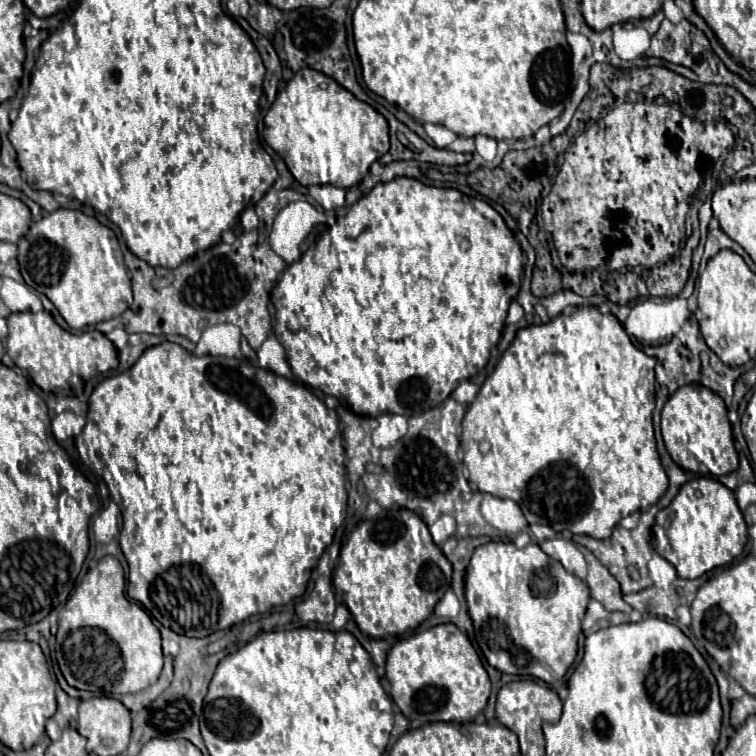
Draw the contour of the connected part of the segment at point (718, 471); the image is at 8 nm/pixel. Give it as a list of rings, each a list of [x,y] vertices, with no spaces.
[[[685,385],[669,397],[661,413],[661,433],[671,459],[689,475],[721,477],[739,467],[727,407],[721,397],[703,385]]]

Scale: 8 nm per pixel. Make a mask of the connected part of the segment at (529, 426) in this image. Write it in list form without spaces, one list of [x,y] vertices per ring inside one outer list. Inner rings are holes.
[[[579,307],[579,309],[575,309],[571,315],[559,315],[559,317],[555,317],[553,321],[549,321],[549,323],[545,323],[545,325],[527,325],[527,327],[519,329],[517,335],[515,335],[515,339],[513,339],[513,343],[511,343],[509,349],[503,353],[499,365],[497,365],[495,371],[487,377],[487,381],[483,383],[477,399],[469,405],[469,409],[467,409],[465,417],[463,417],[461,449],[463,449],[463,465],[465,465],[467,471],[469,471],[469,483],[475,485],[477,491],[481,491],[481,493],[491,493],[491,495],[495,495],[495,497],[511,499],[511,501],[515,501],[517,505],[521,505],[521,511],[523,511],[527,523],[531,523],[531,525],[533,525],[533,523],[549,525],[549,527],[553,527],[557,533],[561,533],[563,529],[569,529],[571,533],[583,533],[583,535],[595,537],[595,539],[605,539],[605,537],[609,537],[609,533],[613,531],[613,527],[615,527],[623,517],[627,517],[627,515],[631,515],[631,513],[635,513],[635,511],[645,511],[645,509],[649,509],[651,505],[655,505],[655,503],[659,501],[659,497],[661,497],[661,495],[665,493],[665,489],[667,489],[667,475],[665,475],[665,471],[663,471],[663,467],[661,467],[661,461],[659,461],[659,453],[657,453],[657,445],[655,445],[655,435],[653,435],[653,421],[651,421],[651,413],[653,413],[653,407],[655,407],[655,387],[653,387],[653,383],[655,383],[655,357],[649,357],[649,355],[645,355],[643,351],[639,351],[639,349],[631,343],[629,335],[627,335],[625,329],[621,327],[621,323],[619,323],[611,313],[601,313],[601,311],[597,311],[595,307]],[[481,441],[486,441],[486,445],[480,445],[483,455],[479,453],[479,443],[481,443]]]

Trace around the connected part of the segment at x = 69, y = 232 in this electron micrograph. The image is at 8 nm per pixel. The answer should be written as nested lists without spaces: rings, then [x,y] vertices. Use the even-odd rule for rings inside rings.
[[[57,209],[33,223],[19,241],[21,275],[29,287],[43,293],[71,329],[119,317],[133,301],[123,253],[113,231],[73,209]]]

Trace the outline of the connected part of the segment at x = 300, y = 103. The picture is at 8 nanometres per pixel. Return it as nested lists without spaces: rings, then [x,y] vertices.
[[[305,67],[267,111],[263,139],[283,157],[291,175],[303,187],[329,183],[347,189],[357,185],[369,165],[389,151],[389,125],[381,113],[355,99],[337,81]]]

